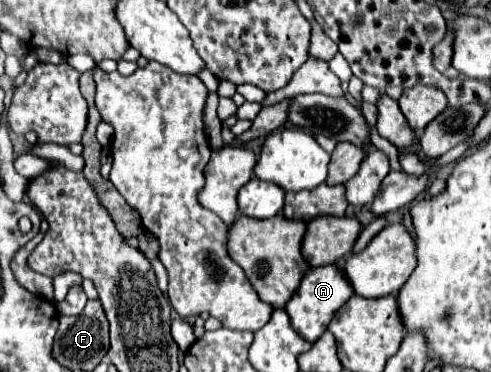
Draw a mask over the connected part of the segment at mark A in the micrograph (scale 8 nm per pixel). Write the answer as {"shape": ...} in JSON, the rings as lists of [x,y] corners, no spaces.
{"shape":[[[337,265],[311,267],[311,269],[305,273],[299,289],[293,293],[293,297],[291,297],[291,299],[287,301],[287,305],[285,305],[285,311],[287,311],[289,319],[291,319],[291,327],[293,327],[303,339],[307,339],[307,341],[311,341],[311,343],[317,341],[317,339],[325,333],[325,329],[327,329],[331,317],[335,315],[335,311],[337,311],[351,295],[353,295],[353,289],[351,289],[351,285],[349,285],[349,281],[347,281],[347,277],[345,277],[345,273],[343,273],[341,267],[337,267]]]}

